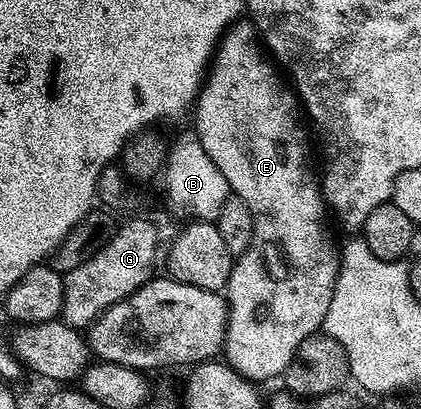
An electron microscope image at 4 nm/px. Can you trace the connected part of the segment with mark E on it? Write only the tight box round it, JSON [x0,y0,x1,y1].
[192,19,340,383]

